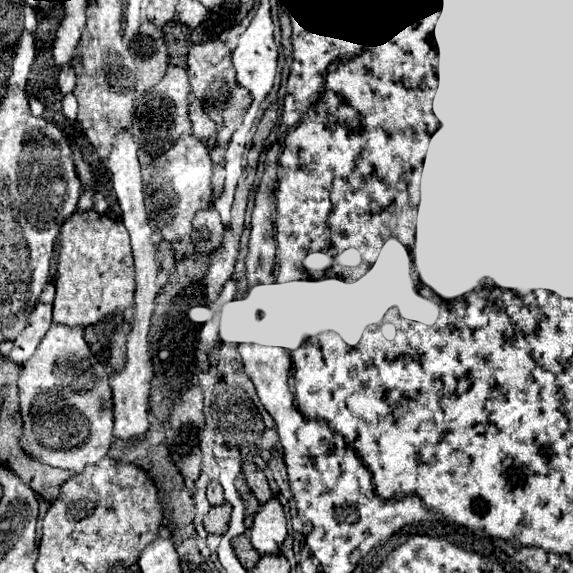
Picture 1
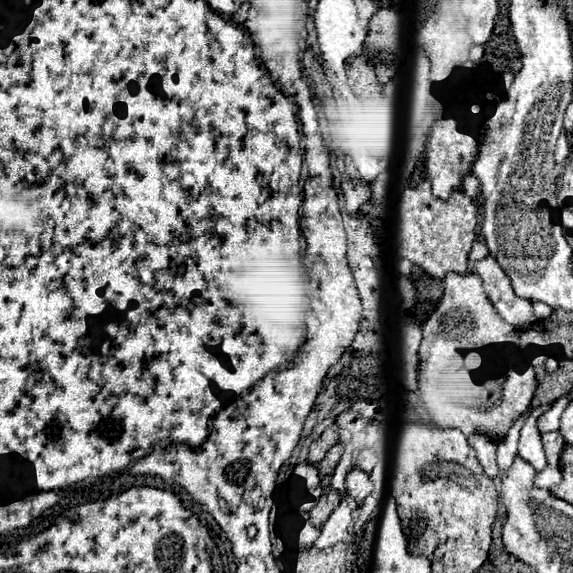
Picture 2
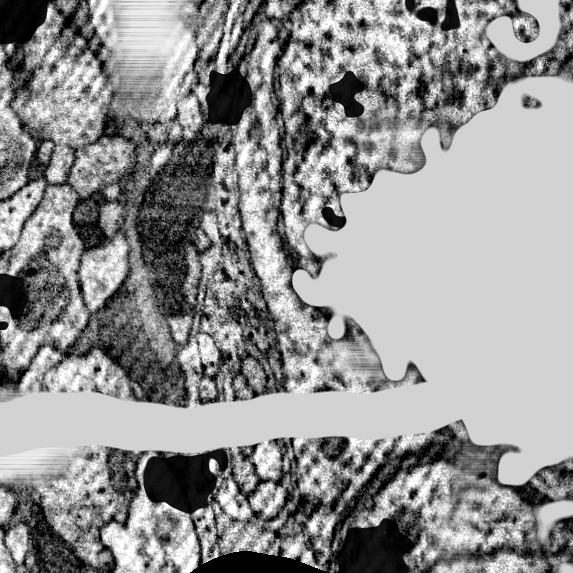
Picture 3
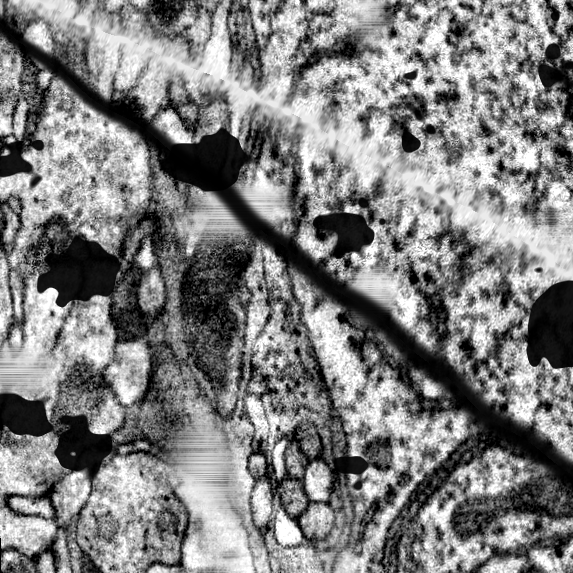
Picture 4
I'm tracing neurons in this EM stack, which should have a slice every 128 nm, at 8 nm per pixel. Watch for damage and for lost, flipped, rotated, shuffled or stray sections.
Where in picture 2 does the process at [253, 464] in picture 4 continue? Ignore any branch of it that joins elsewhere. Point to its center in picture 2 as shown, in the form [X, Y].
[366, 460]

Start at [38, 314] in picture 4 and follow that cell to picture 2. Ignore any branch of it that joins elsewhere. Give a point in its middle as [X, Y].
[517, 312]

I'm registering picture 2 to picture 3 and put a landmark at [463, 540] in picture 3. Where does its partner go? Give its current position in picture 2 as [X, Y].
[108, 557]

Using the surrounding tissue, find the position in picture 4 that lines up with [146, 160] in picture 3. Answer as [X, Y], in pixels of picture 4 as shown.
[188, 228]

